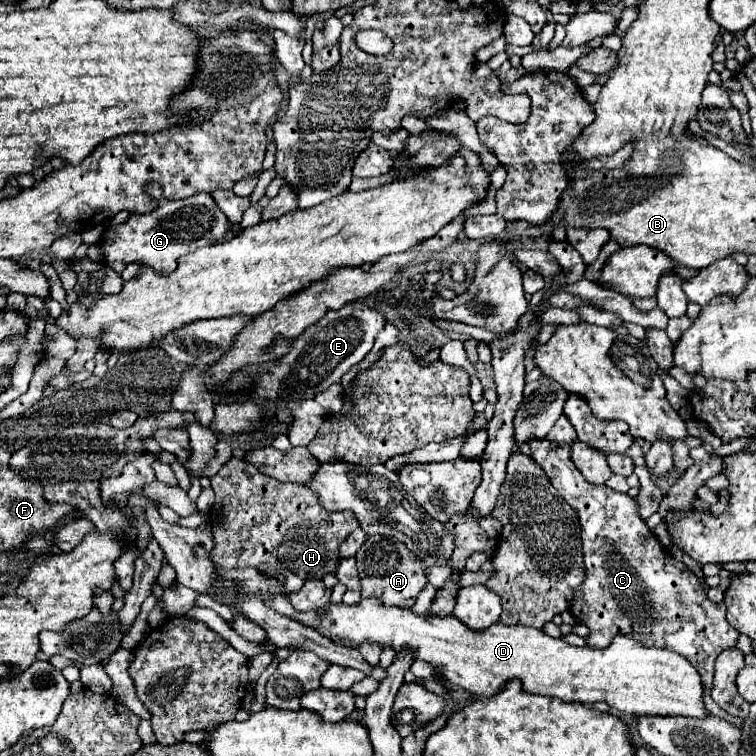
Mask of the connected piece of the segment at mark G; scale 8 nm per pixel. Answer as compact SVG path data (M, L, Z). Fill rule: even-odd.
M194 194L190 198L184 200L160 200L160 206L148 214L130 214L128 220L124 224L112 226L104 232L102 236L102 250L104 250L104 262L116 270L118 274L132 262L144 264L154 268L156 272L174 272L178 266L178 258L184 254L190 254L194 250L198 250L200 246L208 246L214 242L220 242L224 238L224 234L230 230L230 222L224 216L224 212L218 208L218 204L214 202L212 194Z

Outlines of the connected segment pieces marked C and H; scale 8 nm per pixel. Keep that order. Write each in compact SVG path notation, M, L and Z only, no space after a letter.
M532 440L530 450L534 462L542 466L552 486L576 510L580 520L586 578L574 592L570 612L590 628L588 646L606 648L618 634L634 636L644 646L678 652L700 672L702 686L712 688L716 656L722 650L736 648L740 636L726 622L726 606L712 602L696 574L668 554L640 518L634 498L582 478L570 458L570 446L556 448L548 440Z
M240 458L226 462L222 470L210 478L210 482L216 494L214 506L210 510L210 532L214 538L214 548L210 550L212 564L224 570L254 566L256 570L262 570L262 574L278 578L286 594L300 590L310 578L322 580L326 574L334 572L340 560L340 542L360 526L350 512L326 512L308 486L296 482L278 482L276 478L262 474L256 466L246 464L246 460Z

